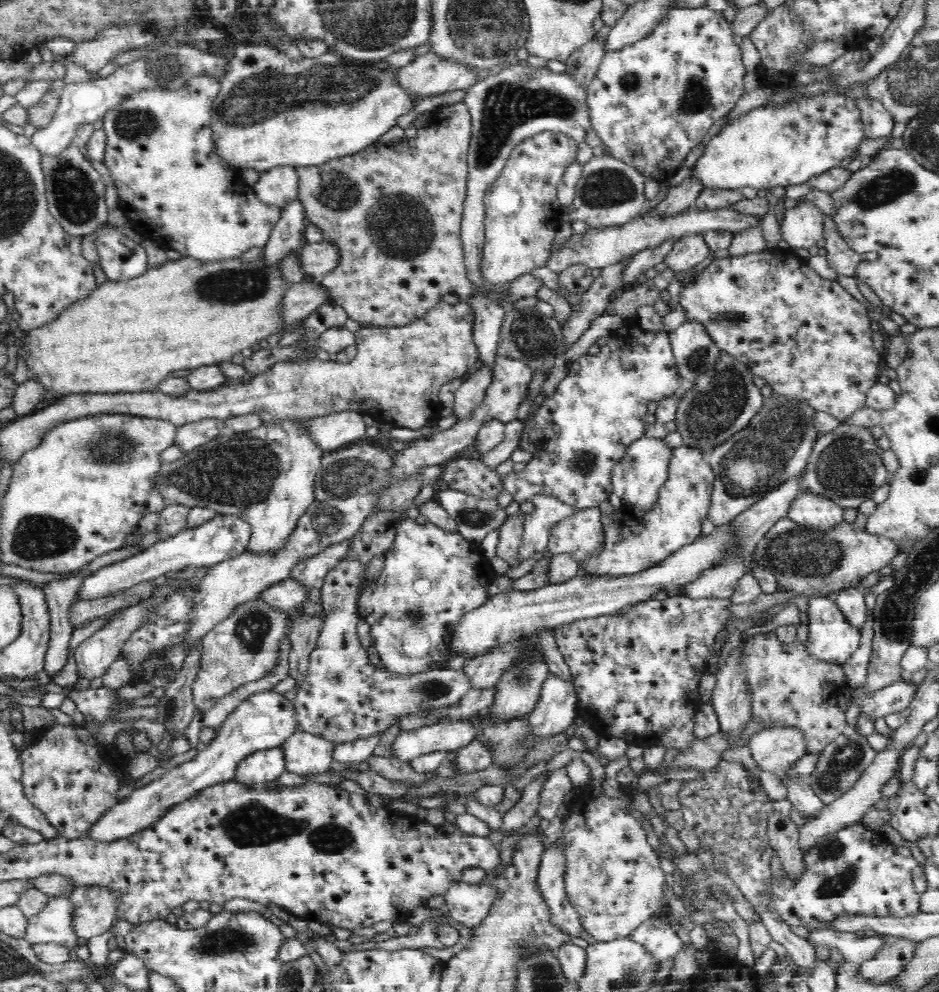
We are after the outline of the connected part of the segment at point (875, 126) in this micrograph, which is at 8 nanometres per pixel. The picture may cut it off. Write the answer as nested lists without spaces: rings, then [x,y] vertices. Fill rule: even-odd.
[[[858,98],[855,101],[865,138],[884,138],[892,135],[894,117],[880,101],[872,98]]]

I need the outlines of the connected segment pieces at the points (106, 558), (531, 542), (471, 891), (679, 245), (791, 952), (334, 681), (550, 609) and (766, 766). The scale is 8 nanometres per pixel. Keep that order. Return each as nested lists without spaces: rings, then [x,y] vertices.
[[[158,526],[148,533],[144,534],[143,538],[139,542],[139,545],[136,548],[119,548],[118,550],[112,551],[108,554],[103,554],[102,557],[98,557],[92,564],[86,565],[84,568],[76,571],[66,579],[56,579],[54,581],[50,581],[49,583],[43,584],[43,591],[45,592],[45,600],[47,601],[49,607],[49,616],[50,616],[50,640],[49,647],[45,656],[45,667],[44,672],[51,677],[54,677],[64,666],[66,666],[66,662],[68,662],[68,656],[70,656],[70,640],[72,640],[72,632],[74,632],[75,628],[72,626],[70,622],[70,610],[72,610],[72,606],[76,604],[78,591],[82,581],[85,579],[87,575],[90,575],[93,572],[96,572],[100,567],[122,561],[132,555],[136,554],[136,552],[140,552],[144,549],[147,549],[150,545],[158,542]]]
[[[534,494],[532,502],[535,512],[527,514],[523,524],[522,542],[518,548],[518,560],[514,564],[513,570],[523,560],[528,560],[533,556],[542,555],[548,548],[549,527],[553,523],[560,522],[562,518],[568,518],[572,514],[573,508],[564,505],[556,497],[549,497],[543,494]]]
[[[460,880],[453,882],[449,892],[444,895],[444,908],[462,926],[474,929],[488,916],[498,894],[494,886],[468,884]]]
[[[684,235],[676,240],[664,262],[674,270],[674,273],[688,272],[690,268],[708,258],[708,251],[708,245],[702,235]]]
[[[721,760],[715,770],[704,771],[700,778],[687,780],[678,790],[680,810],[688,826],[692,826],[699,842],[710,850],[716,871],[734,881],[734,884],[750,901],[760,920],[766,925],[771,938],[784,945],[788,956],[793,959],[798,974],[805,976],[818,962],[815,946],[807,938],[792,932],[790,925],[780,918],[777,908],[771,906],[774,892],[770,860],[775,856],[770,845],[768,826],[770,816],[775,813],[774,802],[768,797],[760,779],[744,764]]]
[[[382,508],[380,512],[372,512],[351,538],[346,556],[336,564],[336,568],[332,568],[328,574],[325,574],[324,582],[322,582],[321,599],[325,612],[323,627],[316,648],[310,653],[309,668],[305,679],[298,685],[294,710],[298,730],[322,737],[335,745],[382,734],[390,726],[394,726],[398,718],[407,714],[428,712],[456,704],[471,689],[468,686],[468,677],[464,677],[462,669],[436,668],[414,674],[398,674],[396,671],[386,671],[383,666],[374,666],[356,635],[358,634],[356,626],[360,619],[357,605],[366,564],[380,554],[384,556],[394,544],[396,529],[408,517],[406,512],[407,510],[392,512],[387,508]]]
[[[734,521],[726,522],[722,526],[716,526],[712,534],[700,536],[692,544],[681,546],[676,552],[672,552],[668,558],[656,566],[648,567],[636,574],[612,575],[612,574],[587,574],[579,572],[563,583],[540,586],[536,590],[517,591],[497,594],[494,590],[490,593],[487,602],[475,610],[464,614],[456,622],[456,626],[449,632],[445,640],[445,648],[448,648],[452,656],[471,659],[517,639],[533,636],[539,630],[556,628],[582,619],[598,618],[606,615],[616,615],[620,610],[626,610],[632,606],[650,600],[656,592],[675,589],[687,585],[689,582],[698,581],[704,573],[714,569],[716,565],[722,565],[728,557],[734,556],[734,550],[741,548],[741,556],[748,565],[748,572],[760,583],[760,588],[766,594],[772,594],[778,590],[776,575],[755,558],[755,551],[743,554],[742,530]]]
[[[778,726],[754,733],[746,744],[761,770],[787,771],[807,753],[807,740],[801,728]]]

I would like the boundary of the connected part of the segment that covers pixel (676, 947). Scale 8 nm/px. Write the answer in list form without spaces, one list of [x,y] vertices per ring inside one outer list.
[[[658,914],[643,922],[629,938],[648,948],[660,964],[663,961],[673,960],[684,950],[684,942],[680,940],[675,926],[671,925],[668,914]]]

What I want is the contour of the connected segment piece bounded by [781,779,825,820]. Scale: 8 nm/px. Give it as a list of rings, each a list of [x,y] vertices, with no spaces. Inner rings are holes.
[[[782,779],[781,782],[787,788],[787,799],[804,819],[808,820],[810,816],[818,815],[823,810],[825,805],[822,799],[816,796],[808,783],[800,779]]]

